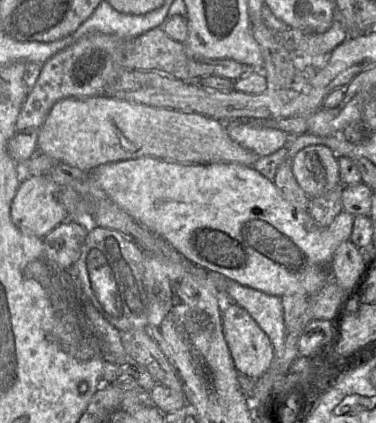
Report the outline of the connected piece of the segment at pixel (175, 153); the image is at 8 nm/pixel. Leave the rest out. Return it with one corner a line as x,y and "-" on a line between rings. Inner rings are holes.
111,96
59,100
40,128
37,151
83,171
143,156
183,164
238,163
245,166
253,166
260,158
254,151
233,141
220,120

